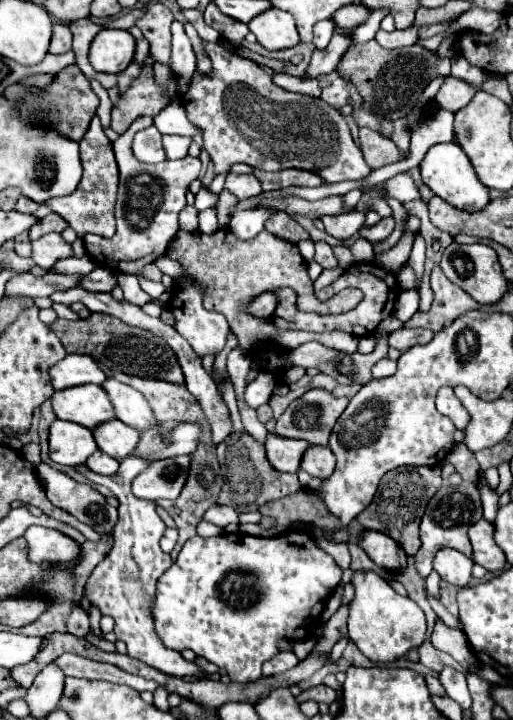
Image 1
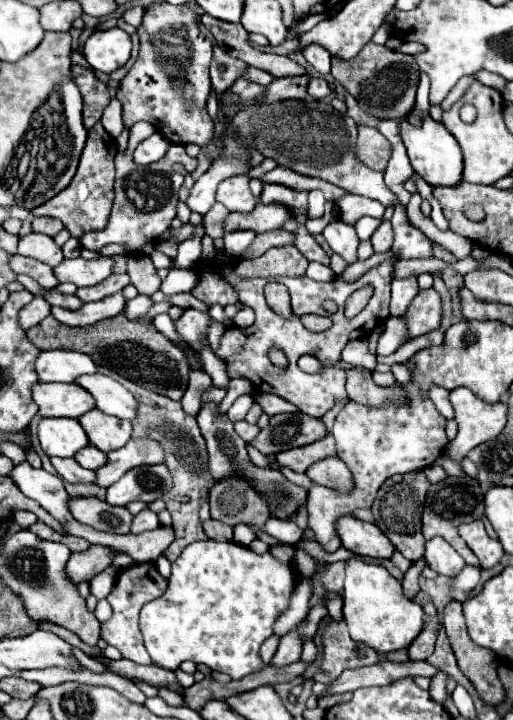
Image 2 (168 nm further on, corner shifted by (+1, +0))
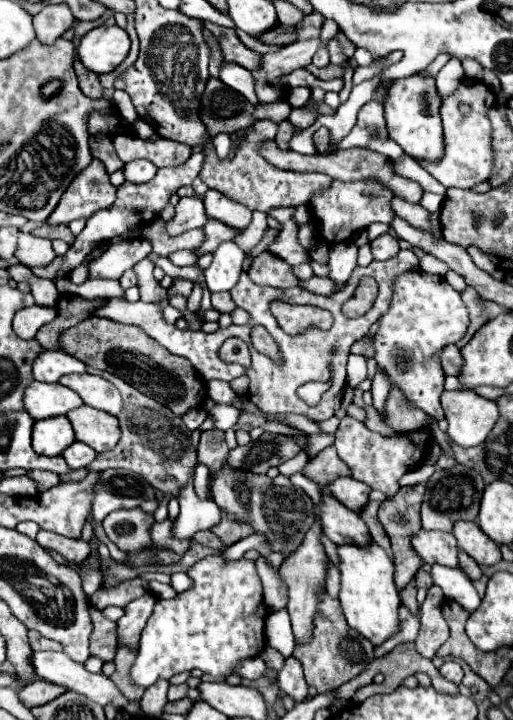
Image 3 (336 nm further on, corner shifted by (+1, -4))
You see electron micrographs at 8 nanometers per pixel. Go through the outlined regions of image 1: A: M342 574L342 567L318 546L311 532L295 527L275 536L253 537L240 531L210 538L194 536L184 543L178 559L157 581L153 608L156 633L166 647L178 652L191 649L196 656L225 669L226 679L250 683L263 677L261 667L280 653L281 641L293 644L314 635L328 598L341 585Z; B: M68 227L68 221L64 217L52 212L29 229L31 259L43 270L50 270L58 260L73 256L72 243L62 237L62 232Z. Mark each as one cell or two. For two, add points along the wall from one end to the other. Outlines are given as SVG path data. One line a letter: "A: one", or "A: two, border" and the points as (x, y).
A: one
B: two, border (61, 234), (57, 231), (47, 232), (31, 241)

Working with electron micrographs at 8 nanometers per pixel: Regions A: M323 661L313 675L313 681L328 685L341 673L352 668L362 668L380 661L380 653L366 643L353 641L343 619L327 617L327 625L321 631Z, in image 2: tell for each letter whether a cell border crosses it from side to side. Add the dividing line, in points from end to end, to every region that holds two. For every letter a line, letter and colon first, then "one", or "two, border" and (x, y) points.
A: one

